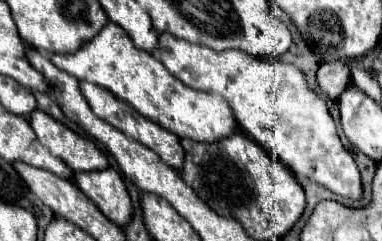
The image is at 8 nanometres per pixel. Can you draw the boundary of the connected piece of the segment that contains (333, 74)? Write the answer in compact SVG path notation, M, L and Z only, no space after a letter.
M332 60L324 62L318 68L318 86L332 98L336 100L348 86L350 86L350 68L342 60Z

